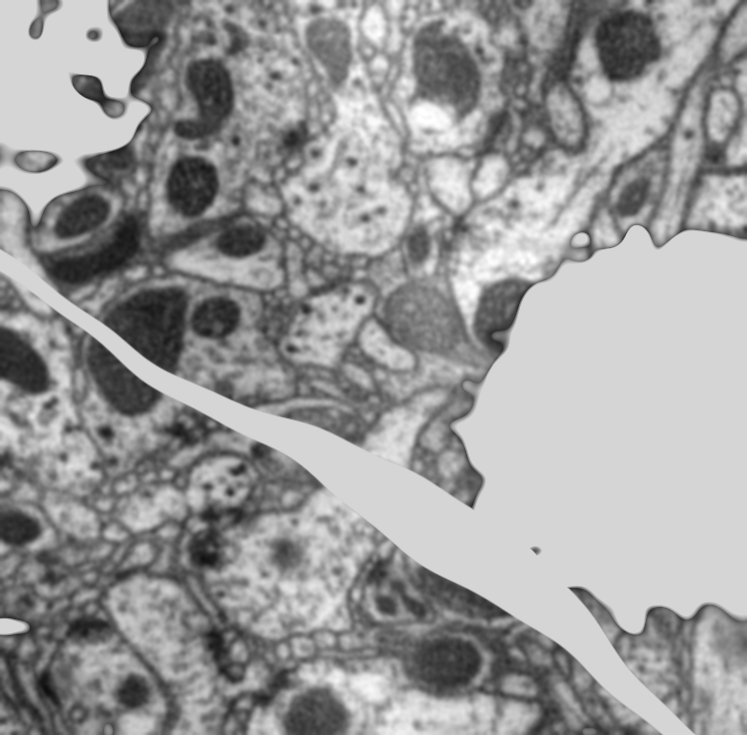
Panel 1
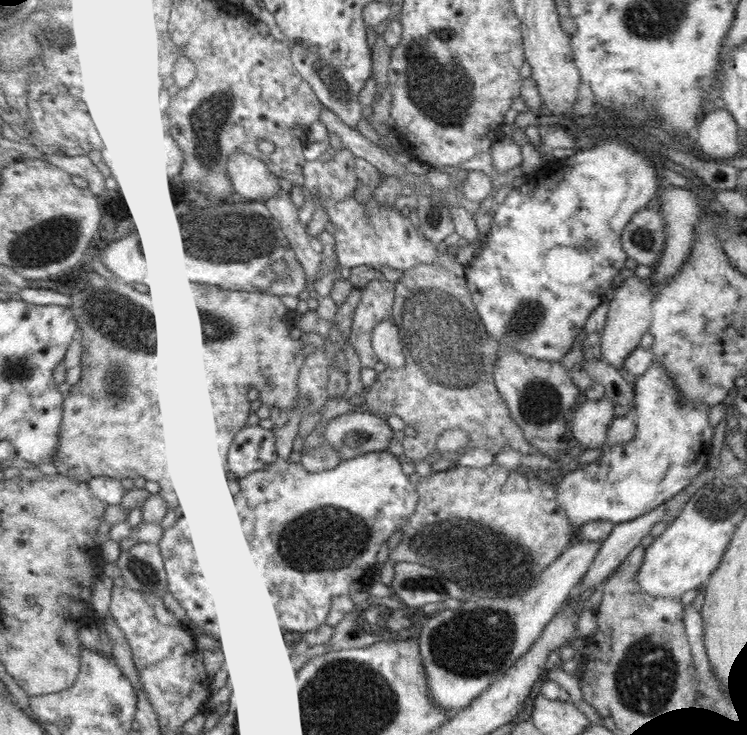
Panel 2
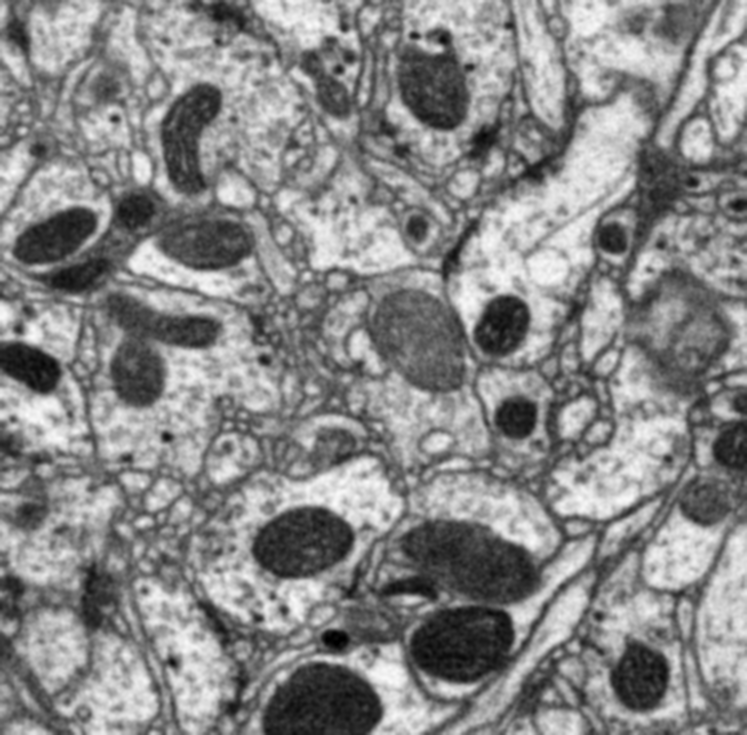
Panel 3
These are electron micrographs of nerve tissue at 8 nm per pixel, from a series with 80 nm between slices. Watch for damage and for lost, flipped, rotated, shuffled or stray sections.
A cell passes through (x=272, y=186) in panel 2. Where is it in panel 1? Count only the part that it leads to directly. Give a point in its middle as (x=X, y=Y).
(x=265, y=200)

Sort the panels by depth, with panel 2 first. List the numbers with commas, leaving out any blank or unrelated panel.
2, 3, 1

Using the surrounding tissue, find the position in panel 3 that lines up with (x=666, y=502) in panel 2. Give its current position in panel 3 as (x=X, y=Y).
(x=651, y=505)

